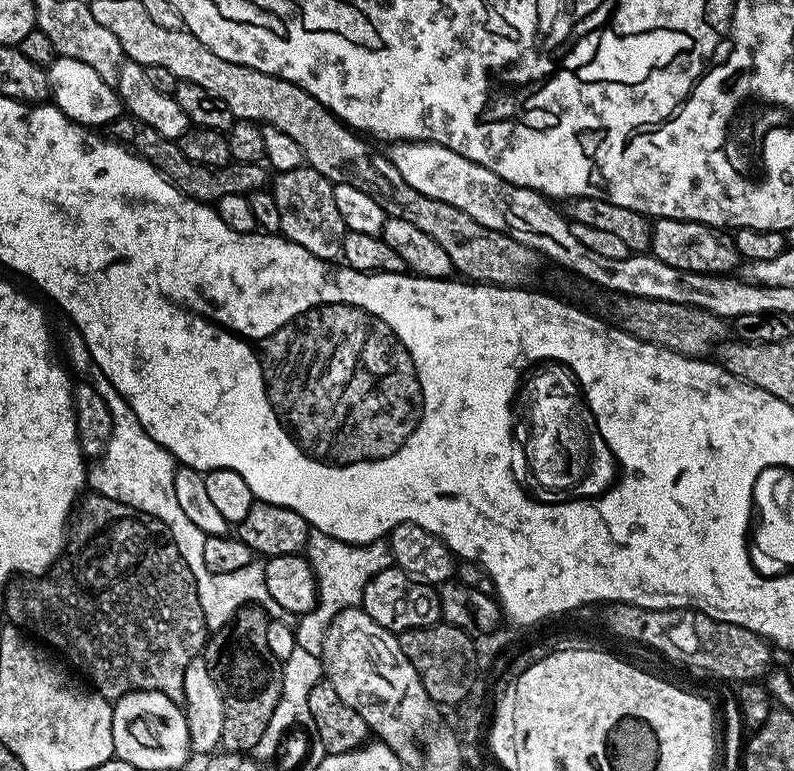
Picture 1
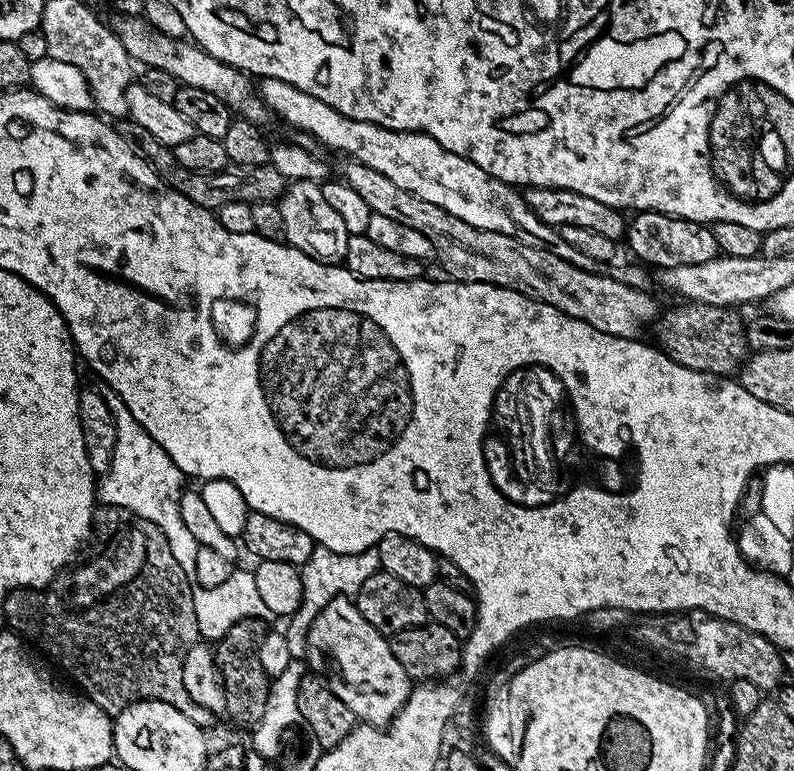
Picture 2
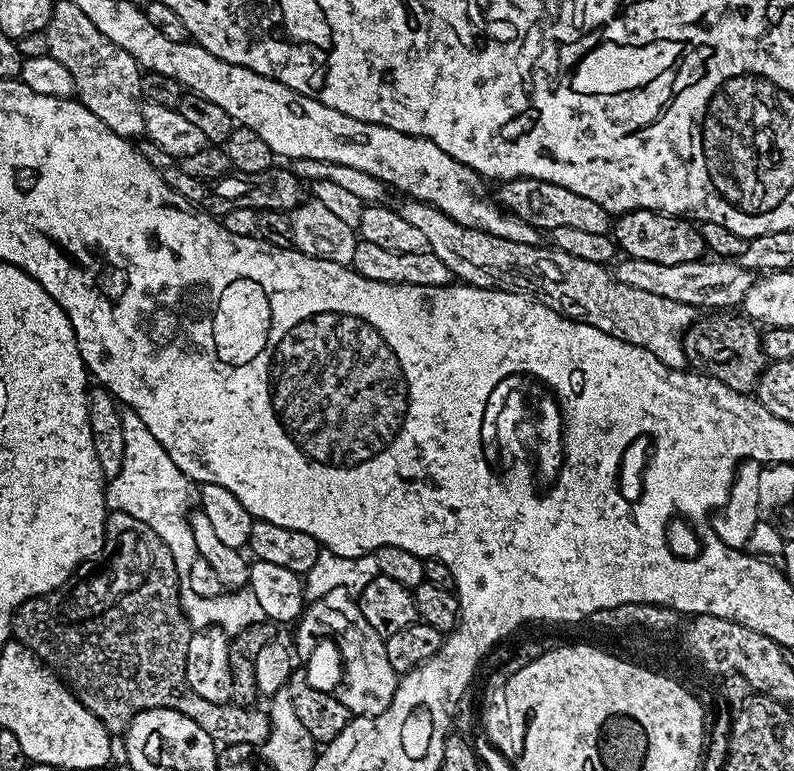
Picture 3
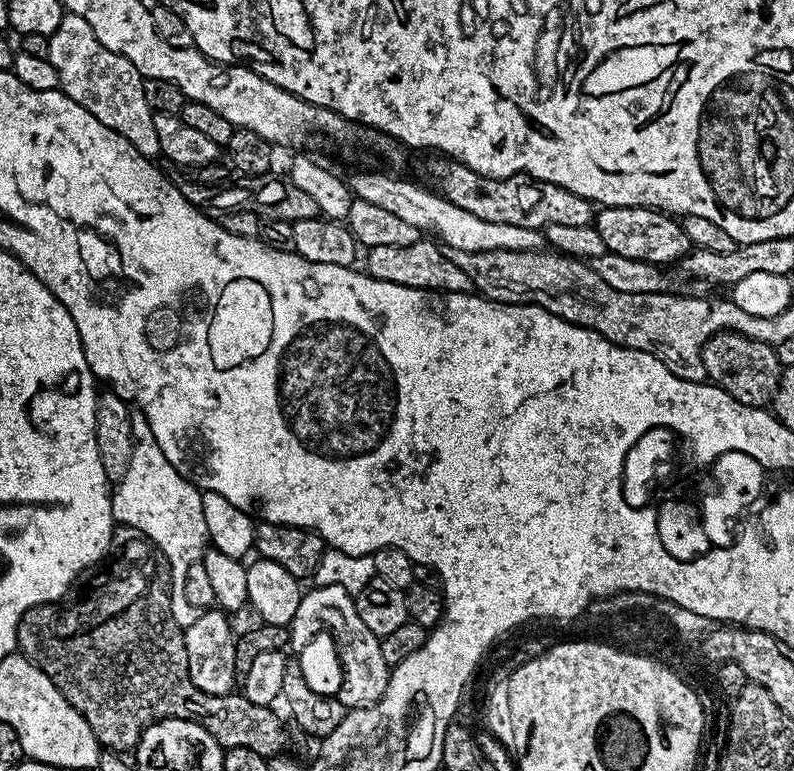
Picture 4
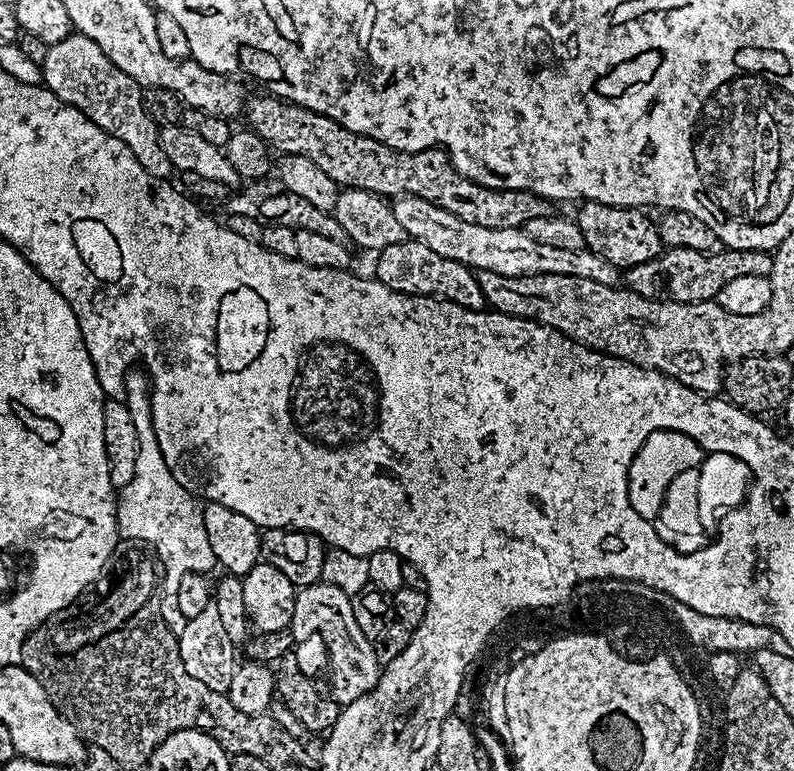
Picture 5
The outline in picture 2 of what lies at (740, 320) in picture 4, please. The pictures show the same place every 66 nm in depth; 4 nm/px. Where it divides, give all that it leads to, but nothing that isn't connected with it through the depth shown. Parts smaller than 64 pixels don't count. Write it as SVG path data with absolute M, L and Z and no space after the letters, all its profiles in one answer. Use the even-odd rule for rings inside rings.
M345 159L343 183L349 184L358 194L362 194L364 201L371 206L373 213L386 218L394 218L394 222L402 222L402 226L414 226L426 238L430 238L435 259L444 263L444 268L449 277L453 280L465 280L468 284L493 284L506 290L520 292L535 300L546 302L574 318L584 320L594 330L602 330L602 334L614 334L618 338L635 340L643 337L648 324L655 325L658 320L658 307L656 300L651 296L651 291L634 286L626 286L626 282L618 282L611 274L602 273L600 270L591 268L579 268L566 258L558 258L545 248L538 246L526 246L526 242L518 242L518 238L510 238L510 234L498 234L494 230L482 230L478 226L470 226L470 222L462 222L462 218L454 218L442 206L434 206L434 202L426 202L410 190L402 190L402 186L394 186L386 174L378 174L378 170L372 170L370 166L360 164L357 160Z

